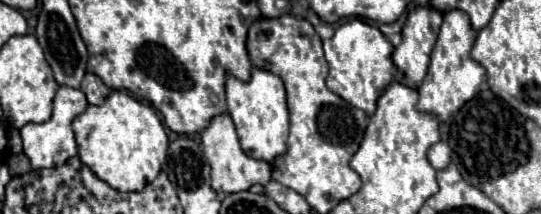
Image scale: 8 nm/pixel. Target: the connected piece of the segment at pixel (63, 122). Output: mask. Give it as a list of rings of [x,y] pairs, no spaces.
[[[60,88],[54,100],[54,110],[52,110],[52,118],[44,124],[26,124],[20,130],[22,142],[24,142],[24,154],[30,158],[32,170],[40,170],[40,168],[56,168],[60,164],[64,164],[68,158],[76,156],[78,148],[74,142],[74,132],[72,132],[72,122],[74,118],[78,118],[84,110],[86,110],[88,102],[82,90],[74,90],[74,88]]]

